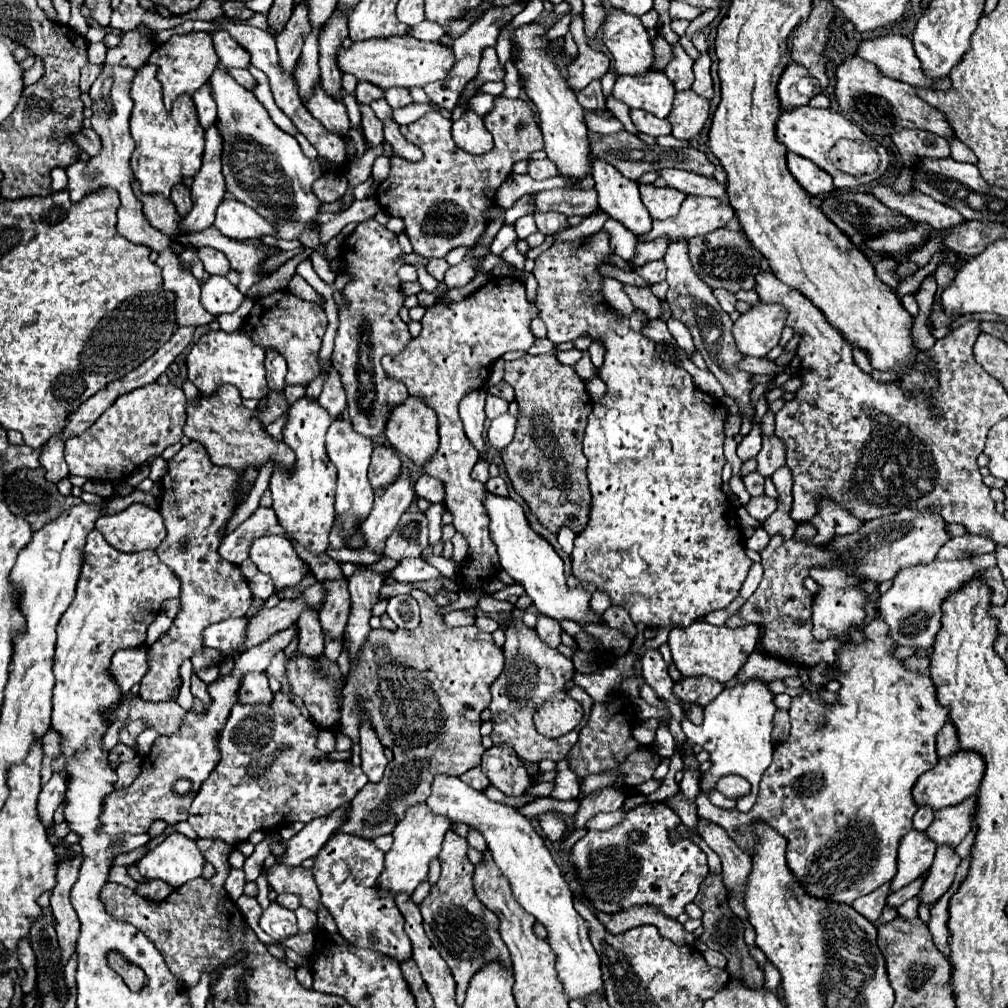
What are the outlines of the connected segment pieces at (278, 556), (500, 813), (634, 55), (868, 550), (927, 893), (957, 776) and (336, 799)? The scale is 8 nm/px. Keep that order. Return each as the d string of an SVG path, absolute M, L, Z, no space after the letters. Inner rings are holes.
M261 536L253 542L249 558L267 574L275 590L299 586L311 574L311 568L297 556L293 544L285 536Z
M439 774L435 776L433 784L431 784L431 796L427 798L427 806L433 814L445 816L451 822L461 822L467 824L469 828L475 828L487 842L491 856L495 860L495 864L499 866L501 874L509 880L511 884L511 892L515 896L515 900L537 918L537 922L541 922L547 928L547 942L551 944L555 956L557 956L557 978L563 984L563 994L569 1000L583 1000L583 998L605 998L605 984L603 984L603 972L601 972L601 962L599 962L599 954L595 952L591 940L589 940L589 926L587 922L579 916L579 912L573 906L573 892L567 884L567 880L563 878L559 866L555 864L549 848L545 846L543 836L537 834L537 830L531 826L531 822L519 814L519 810L515 806L509 804L501 804L501 802L493 802L489 800L483 792L475 790L473 786L465 784L459 776L449 776L449 774Z
M611 8L603 22L603 42L613 56L617 74L645 74L653 62L649 34L637 16Z
M901 512L869 520L857 532L835 536L829 544L813 544L811 540L815 536L817 530L809 522L799 522L791 540L783 540L781 534L771 536L769 546L761 552L765 574L759 588L743 604L743 608L727 620L729 628L757 624L759 628L763 628L759 644L765 654L806 669L815 668L821 662L833 664L837 660L837 650L843 648L843 638L829 638L825 642L817 642L813 638L813 594L803 584L811 568L853 568L853 576L861 576L865 580L881 584L897 576L897 572L907 566L933 562L939 548L949 540L945 522L939 516L929 516L929 512Z
M937 848L935 862L927 870L923 888L917 894L921 906L935 904L951 888L959 864L961 864L961 860L955 854L955 850L951 850L951 848Z
M957 752L953 756L947 756L945 760L939 760L937 766L925 774L919 776L919 780L913 786L913 800L917 806L929 806L935 812L947 806L957 806L969 798L973 798L979 792L979 784L983 778L985 764L975 752Z
M283 692L275 694L273 708L233 706L219 736L221 760L189 808L187 822L197 836L239 844L253 830L265 832L297 820L311 822L351 802L369 778L351 762L331 762L317 752L317 732L317 726L301 716Z

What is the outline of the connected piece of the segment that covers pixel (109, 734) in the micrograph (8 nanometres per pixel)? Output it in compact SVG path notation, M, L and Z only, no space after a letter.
M117 721L111 724L102 740L104 749L110 751L114 746L117 745L119 742L119 730L121 730L121 728L124 728L126 725L127 724L125 724L125 722Z

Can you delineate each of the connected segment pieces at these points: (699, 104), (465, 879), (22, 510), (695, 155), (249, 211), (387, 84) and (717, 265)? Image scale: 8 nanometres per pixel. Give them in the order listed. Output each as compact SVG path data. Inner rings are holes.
M693 90L689 92L679 92L675 94L673 100L673 110L667 116L671 122L671 136L677 140L691 140L699 136L701 128L705 126L709 118L709 102L701 100Z
M449 830L443 840L443 850L439 854L441 862L441 878L431 888L429 898L419 906L423 914L423 928L431 938L437 952L449 964L453 978L457 982L457 1004L461 1006L465 1000L465 992L469 988L471 978L489 962L499 962L505 968L513 968L507 946L499 934L499 918L491 912L473 890L473 870L475 866L467 858L467 840Z
M41 466L35 468L35 470L33 468L19 468L11 476L7 476L3 492L5 492L5 502L7 502L9 510L15 516L27 520L33 526L33 530L45 526L51 520L57 520L63 512L67 512L71 506L75 506L75 504L81 502L79 498L73 498L73 496L69 496L69 498L61 496L59 490L57 490L57 486L53 486L53 484L49 484L45 480L45 470Z
M591 132L589 140L591 140L591 158L603 156L603 160L609 160L609 164L617 166L617 170L625 178L639 180L645 172L651 172L651 170L657 170L657 168L681 168L681 170L687 170L687 172L695 172L695 174L701 174L701 176L715 178L715 166L709 162L709 158L701 150L697 150L693 146L663 148L659 144L645 144L641 138L637 138L635 134L629 134L629 132L619 132L619 134L611 134L611 136Z
M225 198L219 208L217 208L217 218L215 218L215 228L233 240L245 240L245 238L261 238L263 234L273 236L275 230L273 226L257 216L253 208L247 208L245 204Z
M393 36L393 38L377 38L353 42L349 48L339 46L337 50L337 66L343 74L357 76L359 82L371 82L379 88L413 88L425 86L435 80L443 80L453 66L453 50L439 42L421 42L411 36Z
M719 228L715 232L709 232L707 236L697 236L689 240L689 258L697 276L705 280L711 288L727 288L729 292L737 292L751 290L755 286L759 256L741 232Z

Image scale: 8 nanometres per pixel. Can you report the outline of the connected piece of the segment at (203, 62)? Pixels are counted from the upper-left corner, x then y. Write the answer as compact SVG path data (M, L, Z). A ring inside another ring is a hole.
M191 32L185 36L173 34L161 48L153 50L147 64L157 66L157 80L163 86L163 100L165 100L165 106L171 108L171 104L179 96L183 96L183 94L193 96L193 92L199 90L209 80L213 70L219 66L219 60L217 60L217 54L213 52L213 42L209 40L209 34Z

